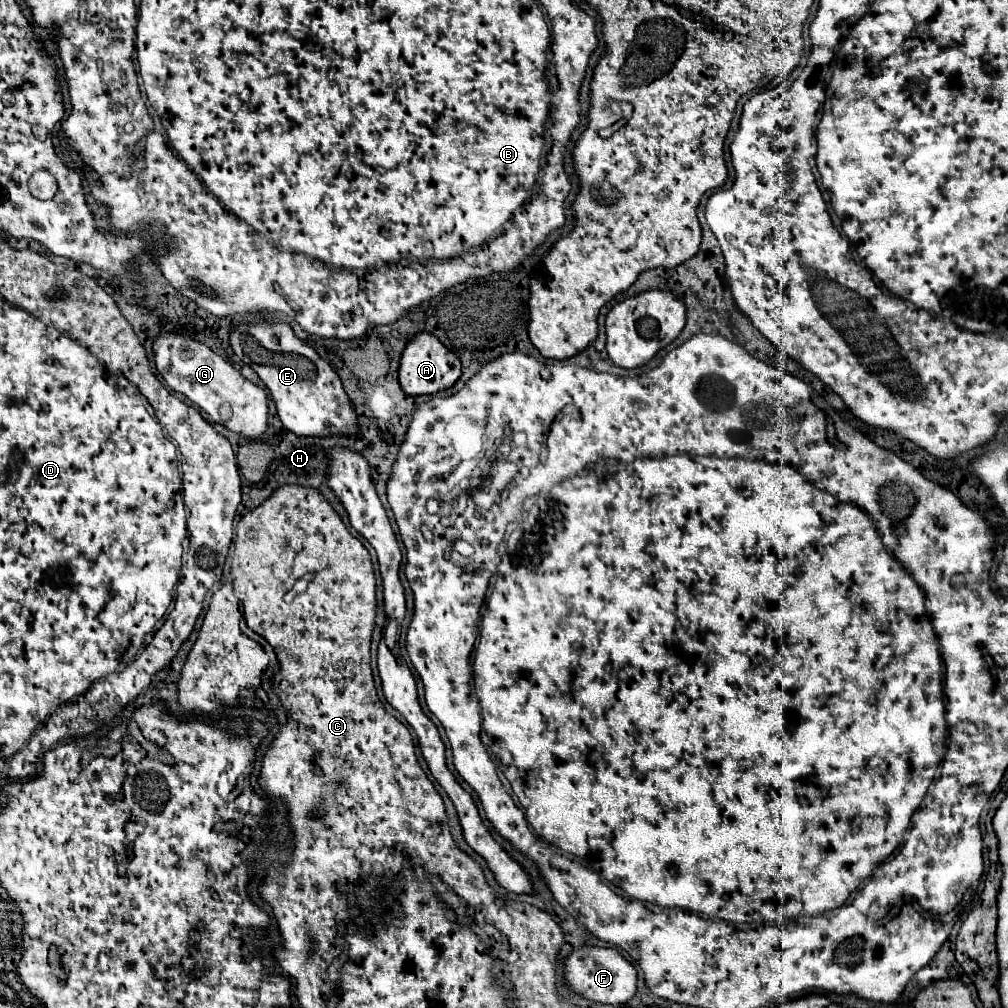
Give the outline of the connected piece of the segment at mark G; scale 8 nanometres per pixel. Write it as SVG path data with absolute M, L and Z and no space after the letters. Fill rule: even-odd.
M161 334L153 344L155 364L163 380L175 392L185 394L195 406L205 410L213 424L225 426L229 432L235 432L243 438L257 440L267 432L269 404L263 388L245 380L227 360L217 356L205 344L179 336L179 334ZM225 404L225 418L221 418L219 408Z

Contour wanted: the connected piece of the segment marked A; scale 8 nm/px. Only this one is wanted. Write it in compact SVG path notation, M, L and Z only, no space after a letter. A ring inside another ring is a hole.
M419 334L409 342L409 346L403 350L401 366L399 366L399 382L407 396L423 396L423 394L437 394L447 388L451 388L461 376L461 362L455 358L453 352L445 350L437 338L431 338L431 334Z

